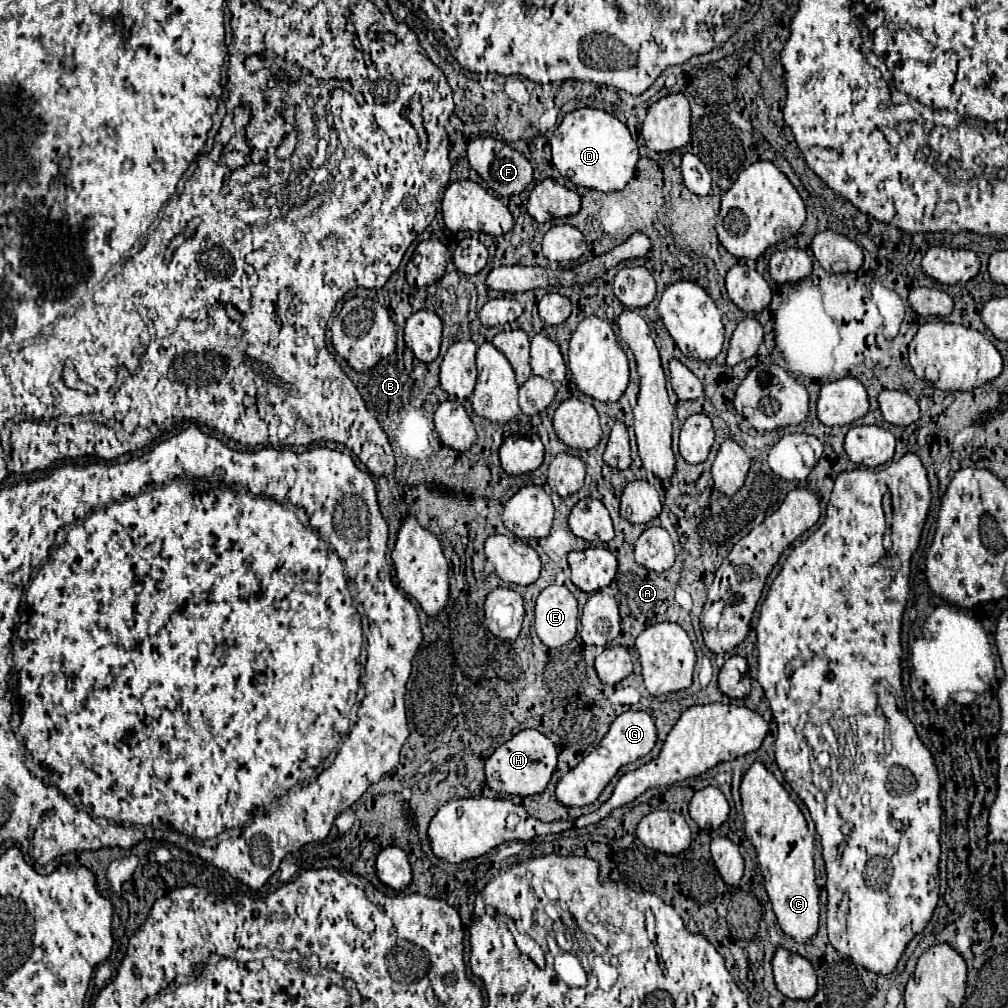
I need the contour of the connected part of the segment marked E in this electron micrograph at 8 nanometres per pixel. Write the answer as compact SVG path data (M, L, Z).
M551 584L537 596L535 630L549 648L563 646L577 634L577 600L563 584Z

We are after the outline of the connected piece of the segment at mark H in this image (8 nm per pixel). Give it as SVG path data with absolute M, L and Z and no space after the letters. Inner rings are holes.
M521 730L485 760L485 784L495 792L533 796L543 792L557 766L557 748L539 730Z

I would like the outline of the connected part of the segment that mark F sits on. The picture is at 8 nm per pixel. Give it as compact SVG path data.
M475 138L469 148L467 148L467 158L471 168L477 170L477 174L487 182L487 186L491 190L495 190L499 196L513 196L525 190L525 186L533 180L533 168L529 164L529 160L513 150L511 146L507 146L501 140L495 138Z

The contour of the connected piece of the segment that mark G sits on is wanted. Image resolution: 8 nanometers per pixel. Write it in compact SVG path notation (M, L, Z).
M623 712L623 714L619 714L613 720L605 738L599 742L599 746L587 758L583 758L575 768L571 768L567 774L563 774L559 778L559 782L555 786L557 800L567 808L593 804L599 798L599 794L603 792L603 788L617 774L617 770L621 766L635 762L637 758L649 754L653 750L655 742L657 742L655 722L651 720L651 716L647 712Z

